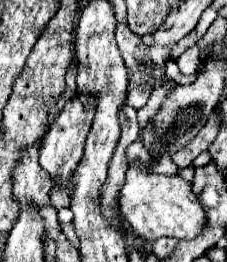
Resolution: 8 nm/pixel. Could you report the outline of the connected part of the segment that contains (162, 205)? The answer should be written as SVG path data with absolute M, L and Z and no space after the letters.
M139 135L128 148L130 170L128 170L128 180L120 194L120 212L124 220L132 226L132 230L140 238L148 242L154 242L162 236L172 236L176 240L196 238L208 222L206 212L200 208L198 196L192 192L192 186L182 176L160 176L160 174L148 176L148 172L140 172L140 164L144 164L148 156L150 154L144 148Z

